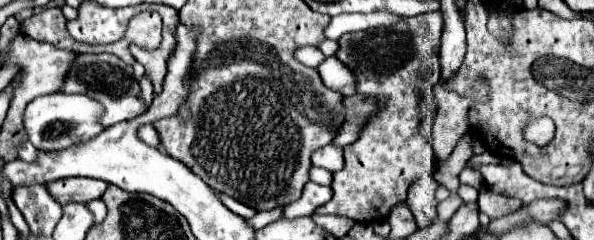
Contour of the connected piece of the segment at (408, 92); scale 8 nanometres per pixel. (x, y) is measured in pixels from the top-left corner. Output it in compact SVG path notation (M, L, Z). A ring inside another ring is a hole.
M409 17L403 19L391 27L377 27L377 29L365 29L347 33L339 39L339 51L337 59L341 59L357 77L357 93L367 97L377 97L385 101L385 109L379 111L371 123L361 131L361 137L345 147L345 167L337 173L333 173L333 199L327 201L323 207L319 207L317 215L341 215L349 217L353 221L385 221L391 207L397 203L403 203L407 197L409 185L419 179L419 159L417 155L427 145L429 139L421 135L421 77L433 77L433 85L441 79L441 65L439 65L439 53L433 49L435 37L427 29L425 17Z

